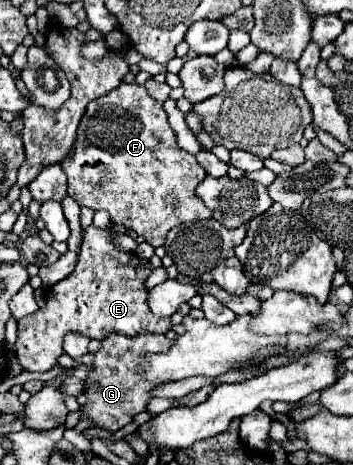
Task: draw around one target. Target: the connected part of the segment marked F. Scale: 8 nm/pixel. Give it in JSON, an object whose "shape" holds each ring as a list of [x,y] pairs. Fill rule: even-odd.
{"shape":[[[121,82],[107,96],[93,100],[79,124],[73,150],[61,162],[61,168],[69,178],[67,194],[79,206],[87,206],[91,210],[107,210],[113,224],[123,224],[125,228],[135,230],[139,236],[145,236],[153,248],[165,244],[165,236],[173,226],[181,222],[211,218],[209,208],[201,204],[195,194],[197,184],[201,184],[205,178],[205,170],[197,164],[193,154],[177,146],[175,132],[167,122],[163,104],[151,98],[145,86]]]}

